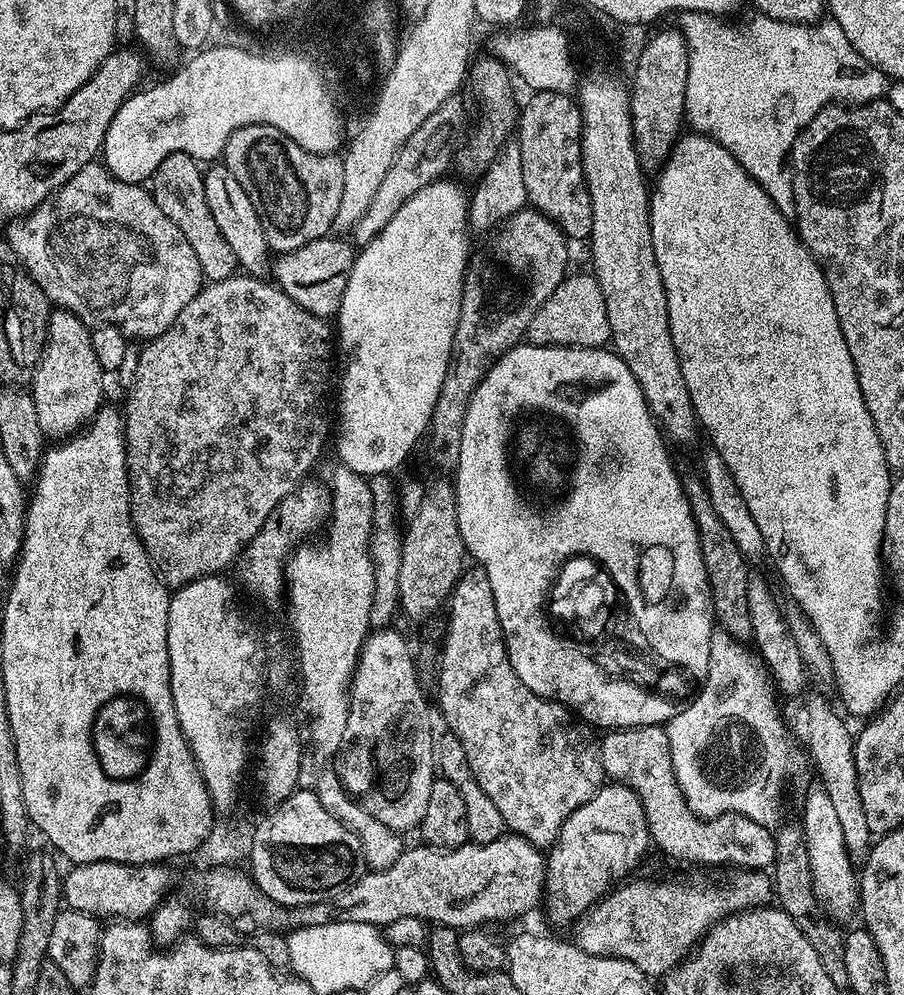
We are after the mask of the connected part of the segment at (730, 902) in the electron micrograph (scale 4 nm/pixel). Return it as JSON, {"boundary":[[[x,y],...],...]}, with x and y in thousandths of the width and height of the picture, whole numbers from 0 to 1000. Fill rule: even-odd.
{"boundary":[[[814,874],[811,876],[813,876],[811,880],[793,892],[782,892],[779,888],[760,888],[757,884],[721,884],[718,888],[691,887],[674,896],[632,934],[634,935],[633,941],[631,940],[632,948],[648,959],[678,961],[688,963],[692,967],[701,967],[701,971],[706,971],[706,975],[710,975],[718,983],[733,982],[744,976],[757,962],[762,960],[767,950],[789,929],[814,917],[826,917],[848,910],[855,904],[856,888],[848,875]]]}

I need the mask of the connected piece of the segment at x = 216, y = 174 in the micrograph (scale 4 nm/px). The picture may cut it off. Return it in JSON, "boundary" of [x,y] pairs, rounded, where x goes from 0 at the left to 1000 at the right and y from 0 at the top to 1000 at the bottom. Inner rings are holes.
{"boundary":[[[247,163],[236,164],[231,169],[235,170],[226,173],[226,186],[228,187],[228,203],[232,206],[232,215],[237,215],[237,223],[241,231],[246,231],[246,239],[250,239],[254,251],[259,251],[262,266],[271,274],[284,279],[291,278],[292,272],[295,269],[298,272],[299,269],[299,250],[285,211],[281,203],[277,203],[277,195],[268,191],[268,183],[263,183],[263,179],[254,175],[254,171]]]}

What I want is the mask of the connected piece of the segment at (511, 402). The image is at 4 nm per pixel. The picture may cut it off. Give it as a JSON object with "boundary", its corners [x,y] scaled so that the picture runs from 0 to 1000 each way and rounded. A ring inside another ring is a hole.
{"boundary":[[[587,344],[572,346],[559,358],[553,359],[533,380],[520,400],[515,424],[511,428],[509,459],[502,471],[507,533],[511,537],[517,558],[521,562],[523,559],[527,562],[523,564],[535,574],[538,581],[542,581],[564,669],[569,669],[569,677],[573,677],[575,684],[591,693],[591,697],[624,709],[629,716],[659,734],[738,729],[740,724],[744,724],[754,713],[764,708],[765,701],[779,690],[783,681],[785,649],[790,638],[788,590],[783,587],[779,558],[774,552],[774,534],[770,532],[770,523],[765,519],[759,486],[752,483],[738,449],[740,450],[737,439],[721,419],[701,376],[697,376],[692,364],[688,364],[688,360],[671,349],[612,350],[605,346]],[[644,557],[655,557],[655,561],[664,567],[662,581],[666,579],[673,583],[677,599],[675,603],[668,603],[660,611],[653,613],[653,625],[631,625],[626,627],[626,633],[631,637],[619,639],[615,637],[613,624],[613,612],[618,610],[613,603],[615,593],[626,577],[628,567],[633,567],[631,573],[635,573],[635,569],[639,569],[637,563]]]}

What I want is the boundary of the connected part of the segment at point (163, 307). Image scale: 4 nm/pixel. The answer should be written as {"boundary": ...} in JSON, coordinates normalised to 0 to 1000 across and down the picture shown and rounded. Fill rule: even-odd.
{"boundary":[[[111,163],[91,167],[65,193],[13,228],[8,230],[9,248],[63,311],[81,314],[98,328],[125,326],[138,338],[152,338],[155,344],[178,338],[228,284],[213,248],[201,239],[201,231],[175,211],[167,192],[153,185],[135,183]]]}

